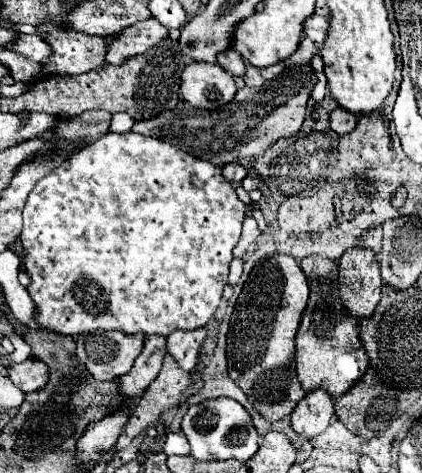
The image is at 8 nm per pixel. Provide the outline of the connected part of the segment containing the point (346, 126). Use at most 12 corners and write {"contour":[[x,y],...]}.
{"contour":[[337,107],[331,111],[331,129],[351,133],[357,115]]}

